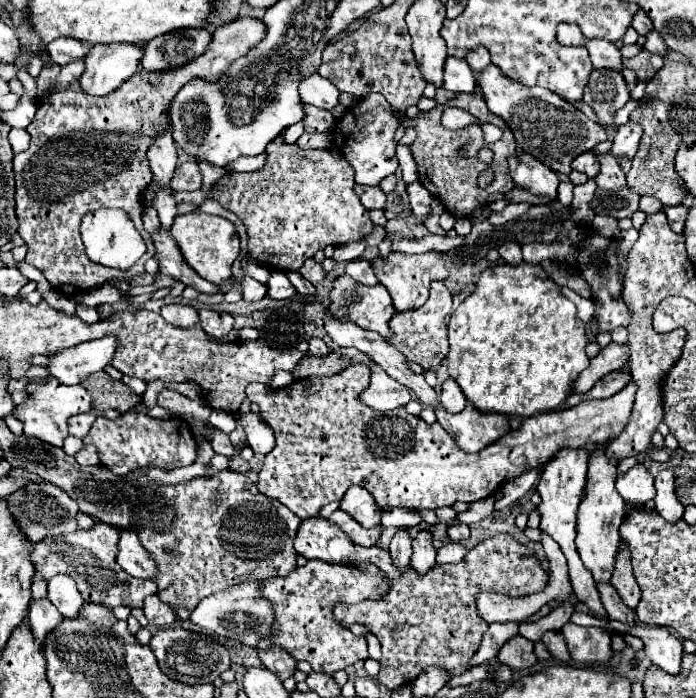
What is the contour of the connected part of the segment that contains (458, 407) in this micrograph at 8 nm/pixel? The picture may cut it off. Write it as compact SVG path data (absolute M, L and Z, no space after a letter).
M447 378L447 380L443 382L443 390L441 390L439 400L441 400L441 404L443 404L449 412L453 412L453 414L461 412L461 410L467 406L467 398L465 398L465 394L461 392L459 384L457 384L453 378Z

